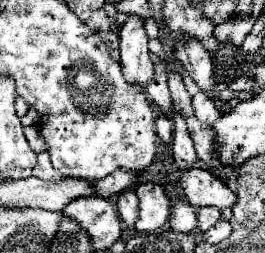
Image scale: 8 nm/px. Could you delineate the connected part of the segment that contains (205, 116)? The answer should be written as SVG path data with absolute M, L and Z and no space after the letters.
M202 91L192 97L192 105L194 105L194 115L196 115L202 123L208 123L210 127L212 127L212 123L220 117L220 111L214 107L212 99L206 97Z

